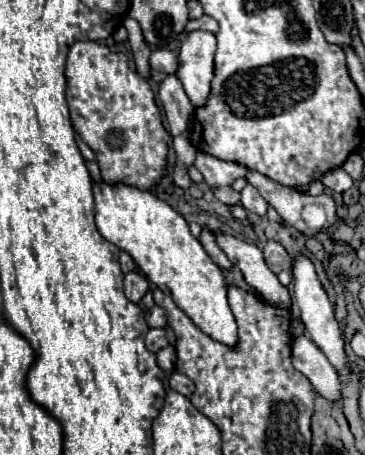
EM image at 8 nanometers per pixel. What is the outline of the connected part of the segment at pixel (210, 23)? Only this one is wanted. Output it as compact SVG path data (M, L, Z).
M201 16L199 20L191 20L191 22L185 26L183 34L188 34L191 30L209 30L209 32L215 34L217 28L219 28L219 24L217 24L215 18L211 18L211 16Z

